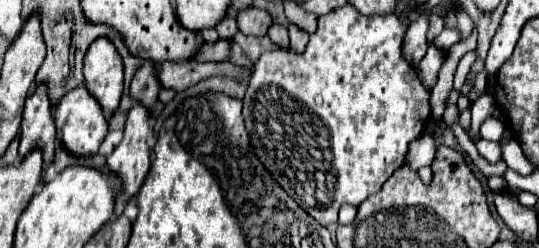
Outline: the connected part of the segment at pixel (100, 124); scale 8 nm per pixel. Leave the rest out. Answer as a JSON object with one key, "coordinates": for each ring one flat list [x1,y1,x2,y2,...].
{"coordinates":[[85,85,69,91,69,95,65,95,57,103,53,115,55,115,55,125,59,131,61,143,69,153,73,153,73,155,95,155,99,151,99,145,109,131,109,123,105,119,105,113,101,111,101,105,97,103,97,99,93,99,93,95,89,95]]}

